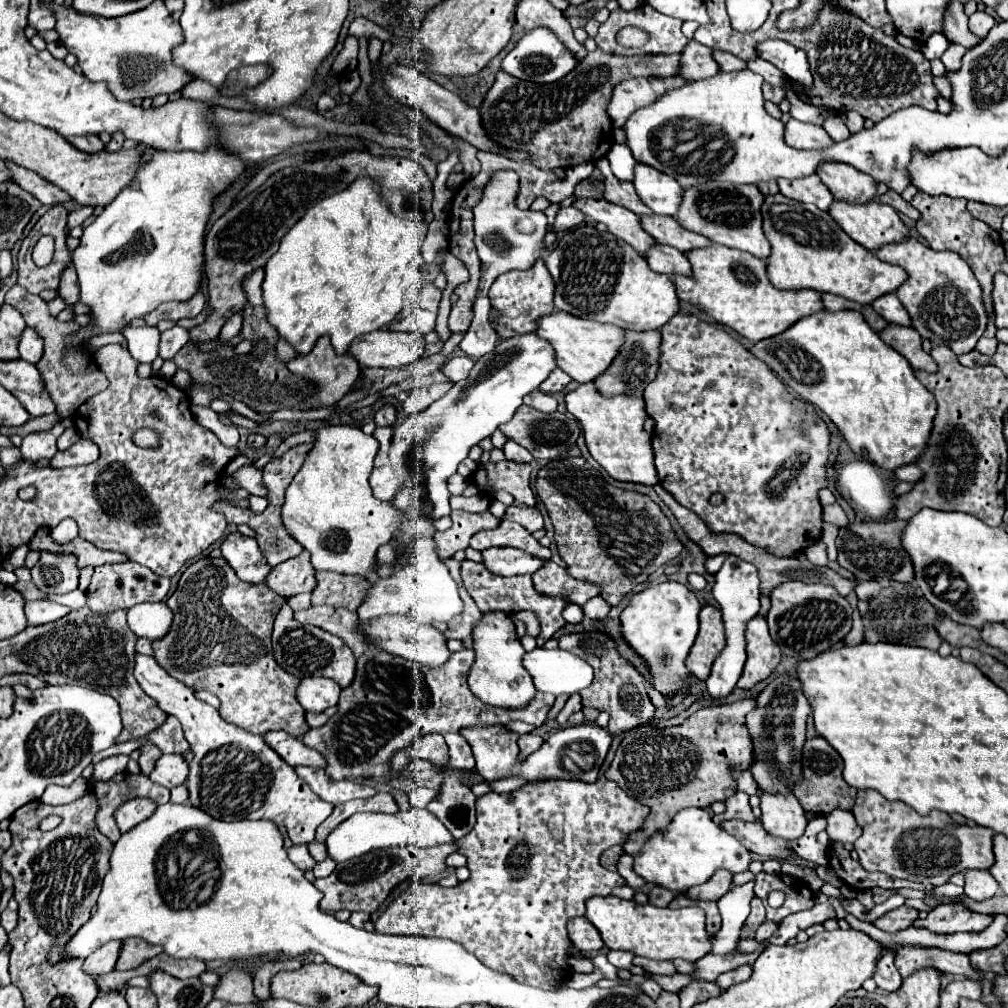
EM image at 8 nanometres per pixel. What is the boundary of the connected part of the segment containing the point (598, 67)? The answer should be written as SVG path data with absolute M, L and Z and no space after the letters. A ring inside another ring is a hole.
M597 49L579 61L569 75L549 85L521 81L505 71L497 71L495 83L479 107L481 125L485 125L485 133L489 133L503 149L523 149L525 153L533 153L531 163L543 171L597 161L605 157L615 143L613 123L605 113L613 87L633 77L671 77L677 69L677 55L619 57Z

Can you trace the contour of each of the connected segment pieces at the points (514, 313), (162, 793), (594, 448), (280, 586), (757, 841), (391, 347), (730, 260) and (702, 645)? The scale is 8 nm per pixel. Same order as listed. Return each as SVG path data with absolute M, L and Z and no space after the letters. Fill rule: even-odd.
M537 259L537 263L533 267L529 267L529 271L515 269L515 271L509 271L509 273L503 273L501 277L497 277L489 289L489 299L491 299L491 307L495 307L501 313L501 319L498 319L497 323L492 323L498 336L509 339L535 331L537 319L553 311L553 291L555 291L553 277L551 277L549 269L545 267L543 259ZM504 321L510 321L508 323L513 327L506 327Z
M127 771L117 773L111 781L95 781L93 783L93 793L99 801L99 811L95 817L97 829L109 837L109 841L117 841L121 831L117 829L117 823L113 821L113 813L119 805L123 805L129 799L137 797L149 797L157 805L169 801L169 789L155 785L147 775L131 775Z
M581 383L577 389L565 393L567 411L581 423L587 449L591 457L617 481L631 481L631 483L643 483L643 485L657 485L657 469L653 469L653 445L651 435L643 429L643 423L647 419L643 397L605 397L597 393L597 387L591 383Z
M303 551L299 557L287 559L285 563L273 567L269 571L269 577L265 577L265 585L281 597L311 593L317 585L317 579L315 569L309 561L309 553Z
M725 821L723 829L737 837L737 841L749 849L751 853L757 853L761 857L773 857L773 859L789 859L793 851L787 847L785 839L771 837L765 833L763 825L759 821L745 823L745 821Z
M373 331L357 337L349 351L363 367L405 367L423 357L425 341L409 331Z
M711 243L705 249L693 249L685 257L691 263L691 275L673 275L679 301L699 307L717 323L731 327L751 343L783 333L801 317L823 309L821 295L813 289L775 289L765 277L765 261L751 253Z
M705 605L699 615L701 615L701 627L689 651L689 657L685 659L685 667L693 677L705 681L711 673L713 661L725 649L725 631L723 631L725 623L721 617L721 609L713 605Z

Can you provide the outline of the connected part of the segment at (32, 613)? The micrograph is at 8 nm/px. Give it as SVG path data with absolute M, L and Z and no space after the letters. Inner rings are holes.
M27 601L25 615L29 625L45 625L65 617L71 609L53 601Z

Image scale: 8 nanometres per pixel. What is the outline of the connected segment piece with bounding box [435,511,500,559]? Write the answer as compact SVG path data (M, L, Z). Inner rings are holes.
M451 511L453 525L451 529L437 533L437 553L439 557L453 557L453 553L465 550L469 547L469 539L485 529L494 529L500 524L500 520L489 511L483 513L469 513L469 511Z

